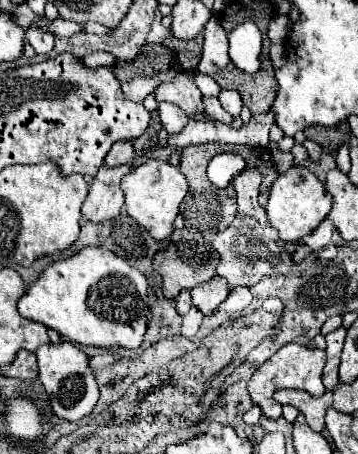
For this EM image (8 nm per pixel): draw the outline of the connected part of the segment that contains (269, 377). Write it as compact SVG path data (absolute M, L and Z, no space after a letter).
M289 343L257 369L257 373L249 381L249 395L251 395L253 403L261 407L265 417L279 419L281 405L273 399L273 393L277 389L303 389L313 397L323 395L325 393L325 385L321 381L323 367L325 367L325 351L319 351L315 347L303 347L299 343Z

